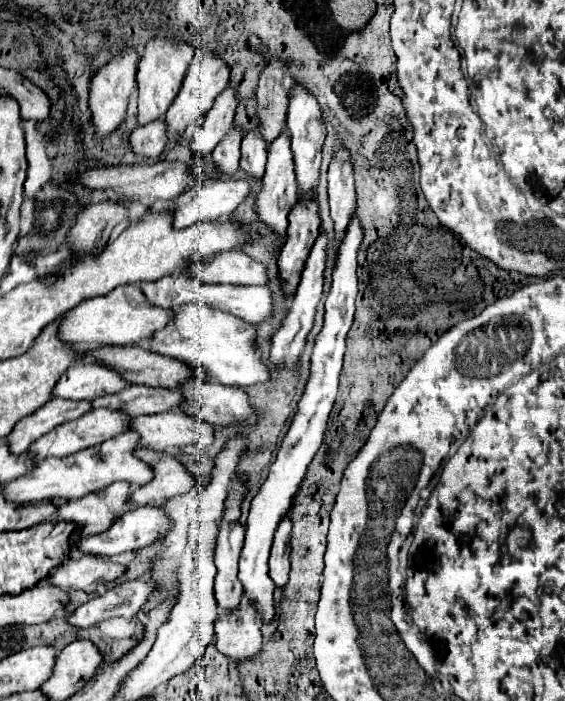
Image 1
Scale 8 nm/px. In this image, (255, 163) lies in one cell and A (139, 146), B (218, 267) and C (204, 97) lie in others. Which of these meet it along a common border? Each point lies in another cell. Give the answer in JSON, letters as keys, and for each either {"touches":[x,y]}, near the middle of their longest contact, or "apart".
{"A":"apart","B":"apart","C":"apart"}

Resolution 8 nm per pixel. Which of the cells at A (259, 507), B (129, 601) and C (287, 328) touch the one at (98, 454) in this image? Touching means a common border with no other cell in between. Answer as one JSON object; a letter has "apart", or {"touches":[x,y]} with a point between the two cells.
{"A":"apart","B":"apart","C":"apart"}

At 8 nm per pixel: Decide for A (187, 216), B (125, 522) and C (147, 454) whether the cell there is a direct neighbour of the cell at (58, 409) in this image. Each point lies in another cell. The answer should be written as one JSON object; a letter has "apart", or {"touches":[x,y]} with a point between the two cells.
{"A":"apart","B":"apart","C":"apart"}

